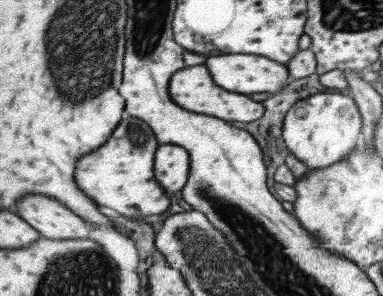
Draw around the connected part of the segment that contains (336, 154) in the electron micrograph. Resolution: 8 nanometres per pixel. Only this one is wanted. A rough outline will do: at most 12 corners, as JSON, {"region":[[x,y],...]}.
{"region":[[345,91],[289,107],[281,140],[308,170],[347,159],[362,120]]}

